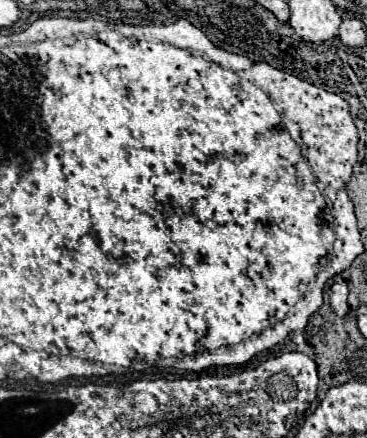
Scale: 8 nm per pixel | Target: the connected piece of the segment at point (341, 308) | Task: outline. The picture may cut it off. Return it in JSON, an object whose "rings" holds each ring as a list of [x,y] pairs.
{"rings":[[[333,283],[329,287],[329,299],[331,299],[331,307],[339,317],[345,317],[349,311],[347,305],[347,285],[345,283]]]}

